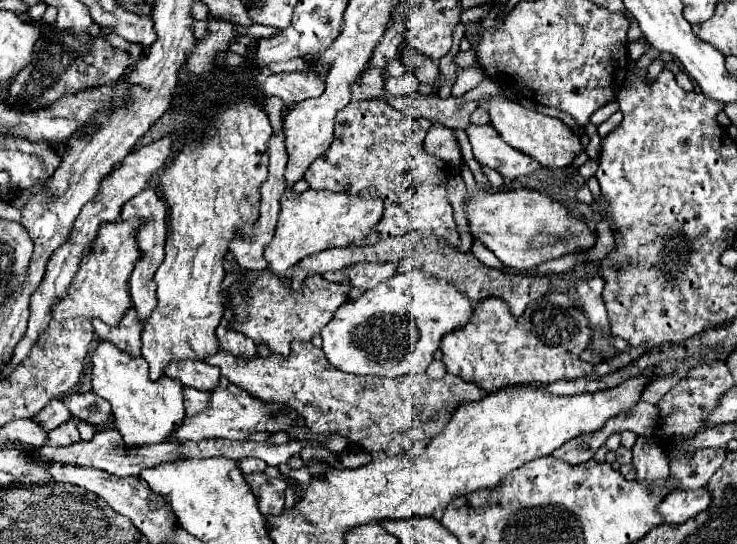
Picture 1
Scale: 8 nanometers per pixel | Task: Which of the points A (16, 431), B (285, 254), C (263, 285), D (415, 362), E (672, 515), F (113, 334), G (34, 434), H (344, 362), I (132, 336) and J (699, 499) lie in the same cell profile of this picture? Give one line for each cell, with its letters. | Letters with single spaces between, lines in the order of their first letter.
A G
B
C
D H
E J
F I

